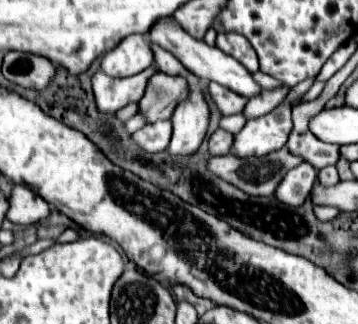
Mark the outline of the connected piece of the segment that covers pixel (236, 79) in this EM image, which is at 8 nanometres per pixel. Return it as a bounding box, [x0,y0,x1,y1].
[148,18,262,98]

